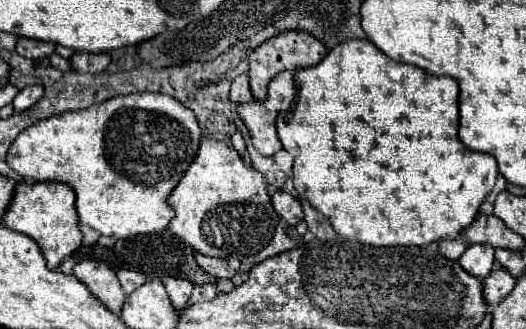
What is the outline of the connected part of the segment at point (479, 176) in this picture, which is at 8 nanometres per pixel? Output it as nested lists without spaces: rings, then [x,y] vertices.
[[[344,41],[336,45],[318,65],[300,69],[296,73],[296,103],[294,111],[282,113],[276,120],[276,130],[282,147],[292,153],[294,157],[294,187],[298,191],[300,199],[306,199],[314,209],[318,209],[328,221],[332,223],[334,231],[348,239],[348,241],[358,241],[364,245],[372,247],[410,247],[410,245],[426,245],[442,239],[454,239],[460,231],[464,231],[476,217],[480,203],[486,199],[486,195],[492,191],[496,177],[498,177],[498,165],[496,159],[488,153],[476,153],[468,149],[456,135],[456,125],[458,125],[458,83],[452,77],[436,77],[430,75],[414,65],[398,63],[388,59],[374,43],[370,41]]]

